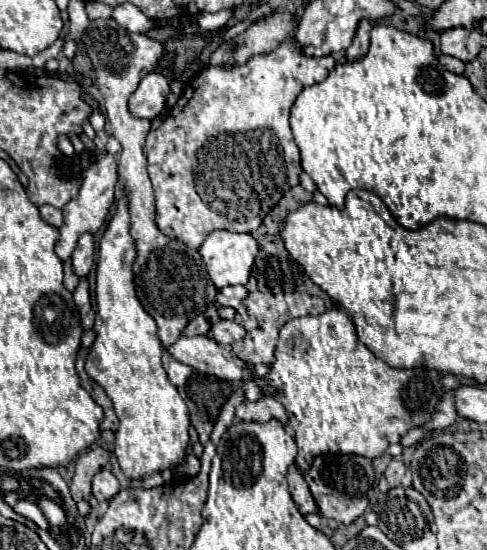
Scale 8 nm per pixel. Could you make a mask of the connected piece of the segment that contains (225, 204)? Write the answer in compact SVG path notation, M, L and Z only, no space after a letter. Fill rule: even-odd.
M288 37L278 49L270 51L270 53L264 53L264 55L252 55L244 65L238 65L238 67L232 67L232 69L224 69L224 67L206 67L198 77L194 77L182 91L180 99L178 99L178 107L174 105L168 113L168 117L162 121L162 125L154 131L154 143L152 141L152 131L150 131L150 137L148 137L148 145L146 145L146 155L148 155L148 175L150 175L150 181L154 185L154 197L156 197L156 215L154 215L154 221L158 225L158 229L162 233L166 233L168 237L178 237L180 241L184 241L186 245L190 245L192 249L198 249L204 239L216 231L216 229L226 229L226 231L238 231L238 233L250 233L250 231L256 231L262 223L262 219L270 213L272 207L278 205L278 201L282 199L282 195L296 187L300 183L300 173L302 173L302 167L300 167L300 149L298 145L294 143L292 139L292 131L290 131L290 123L288 123L288 117L290 117L290 107L294 105L298 93L308 87L308 85L314 85L322 79L326 79L326 73L330 73L330 69L334 69L336 63L342 63L346 61L344 57L342 59L336 59L332 55L324 55L324 57L308 57L304 55L304 51L298 47L296 39L294 37Z

